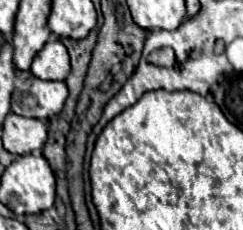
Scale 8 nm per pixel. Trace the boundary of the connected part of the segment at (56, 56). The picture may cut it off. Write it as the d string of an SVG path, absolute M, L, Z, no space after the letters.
M50 39L34 57L32 69L36 77L48 81L64 81L70 73L70 57L60 39Z

